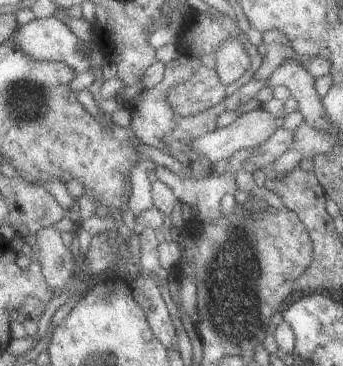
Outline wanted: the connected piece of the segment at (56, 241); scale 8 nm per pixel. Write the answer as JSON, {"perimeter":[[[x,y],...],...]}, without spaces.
{"perimeter":[[[56,225],[40,228],[40,231],[36,232],[35,248],[40,255],[33,259],[40,262],[46,284],[55,291],[64,288],[76,272],[73,255],[64,245],[62,233]]]}

